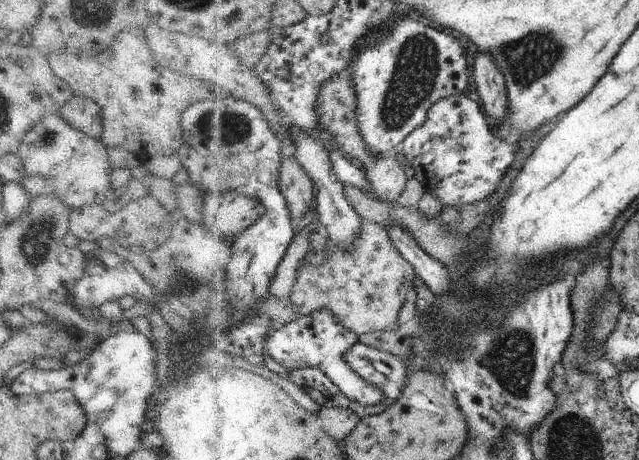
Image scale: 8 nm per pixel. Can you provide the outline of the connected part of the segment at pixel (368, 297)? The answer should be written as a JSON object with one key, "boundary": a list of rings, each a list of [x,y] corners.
{"boundary":[[[371,223],[362,226],[362,232],[358,240],[354,242],[352,250],[346,246],[330,245],[331,251],[322,266],[311,265],[308,269],[302,269],[299,274],[298,284],[295,286],[293,295],[294,304],[300,308],[302,317],[310,316],[318,310],[330,310],[334,312],[340,322],[346,328],[356,331],[358,334],[368,334],[368,332],[382,332],[382,330],[398,330],[400,324],[400,310],[408,300],[410,292],[416,286],[417,270],[415,266],[400,252],[396,246],[387,225]]]}

